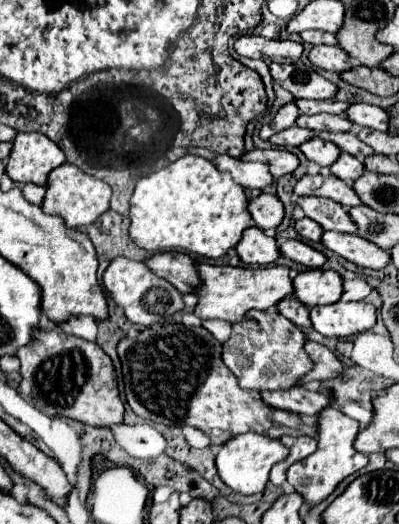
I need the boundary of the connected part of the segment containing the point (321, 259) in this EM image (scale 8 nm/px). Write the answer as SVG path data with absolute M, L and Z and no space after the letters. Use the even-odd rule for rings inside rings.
M288 239L280 245L280 251L282 255L286 255L288 259L296 261L296 263L302 263L310 269L320 269L324 263L326 263L326 255L316 251L314 247L302 243L302 241L296 241L296 239Z

